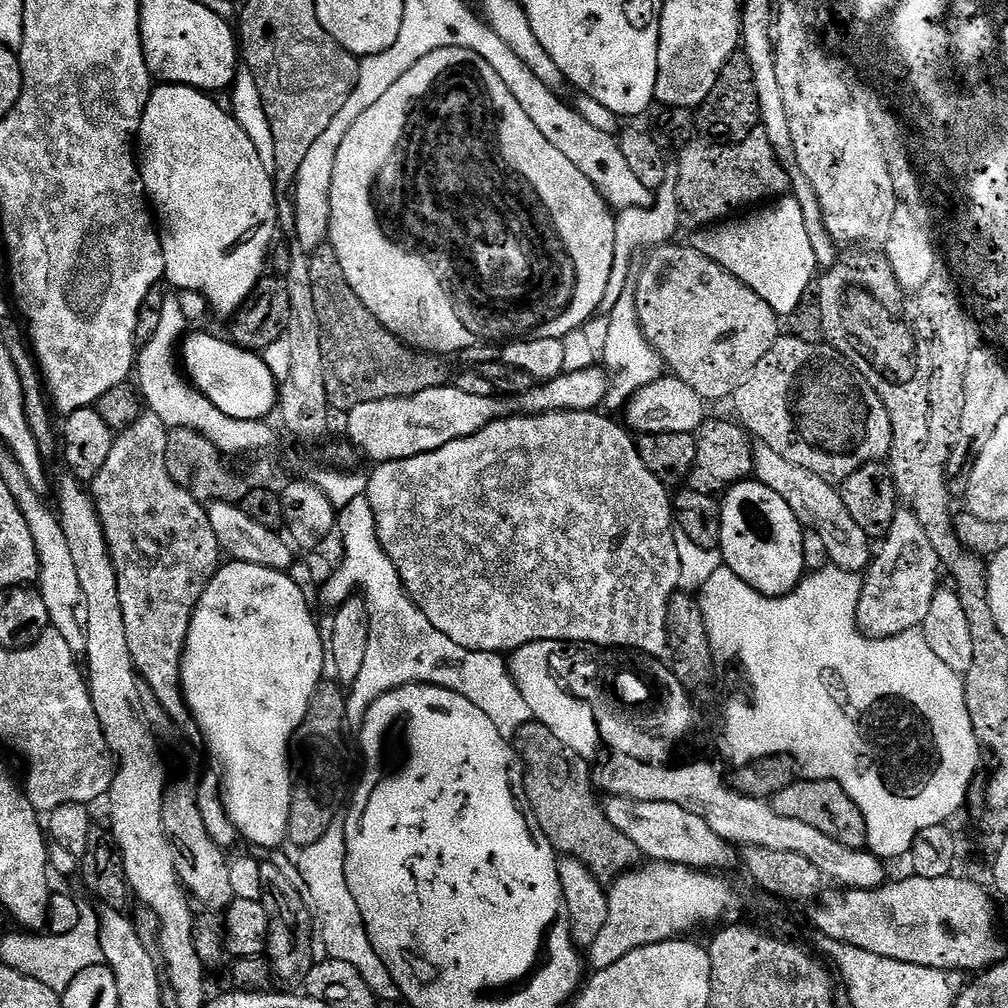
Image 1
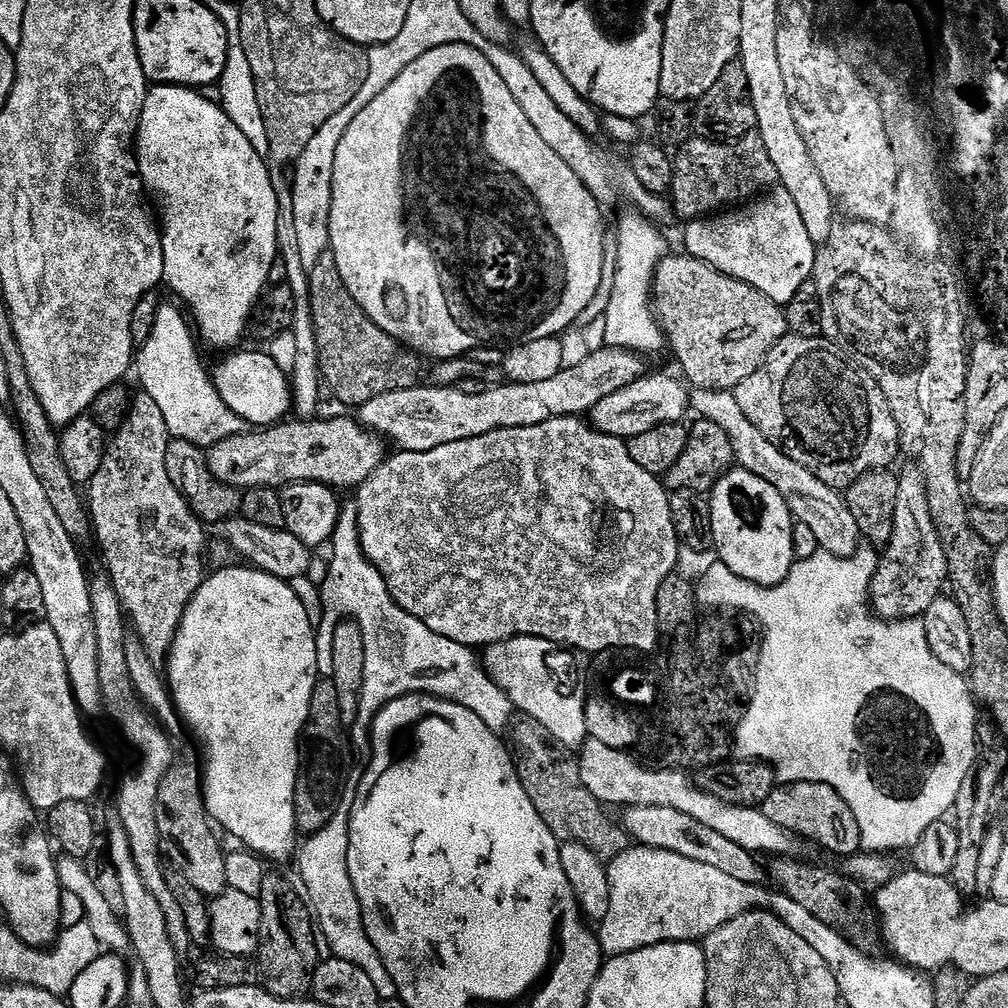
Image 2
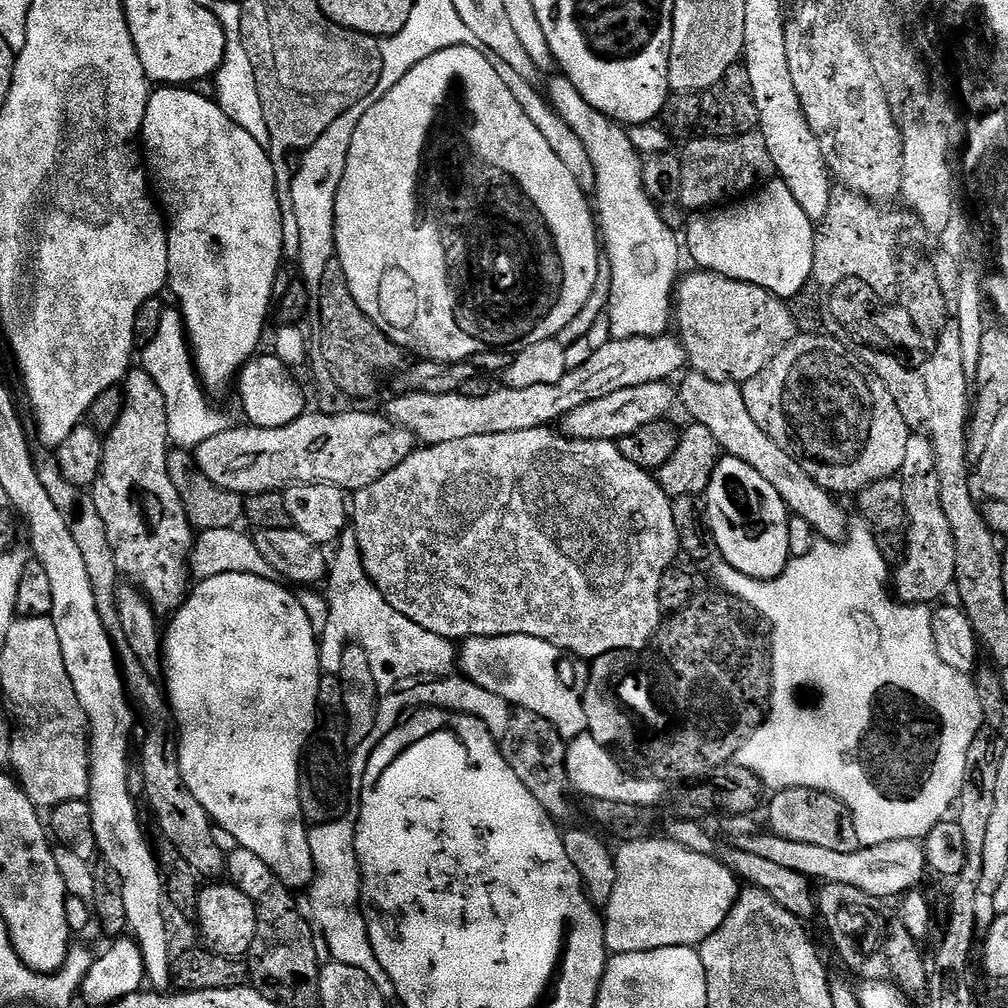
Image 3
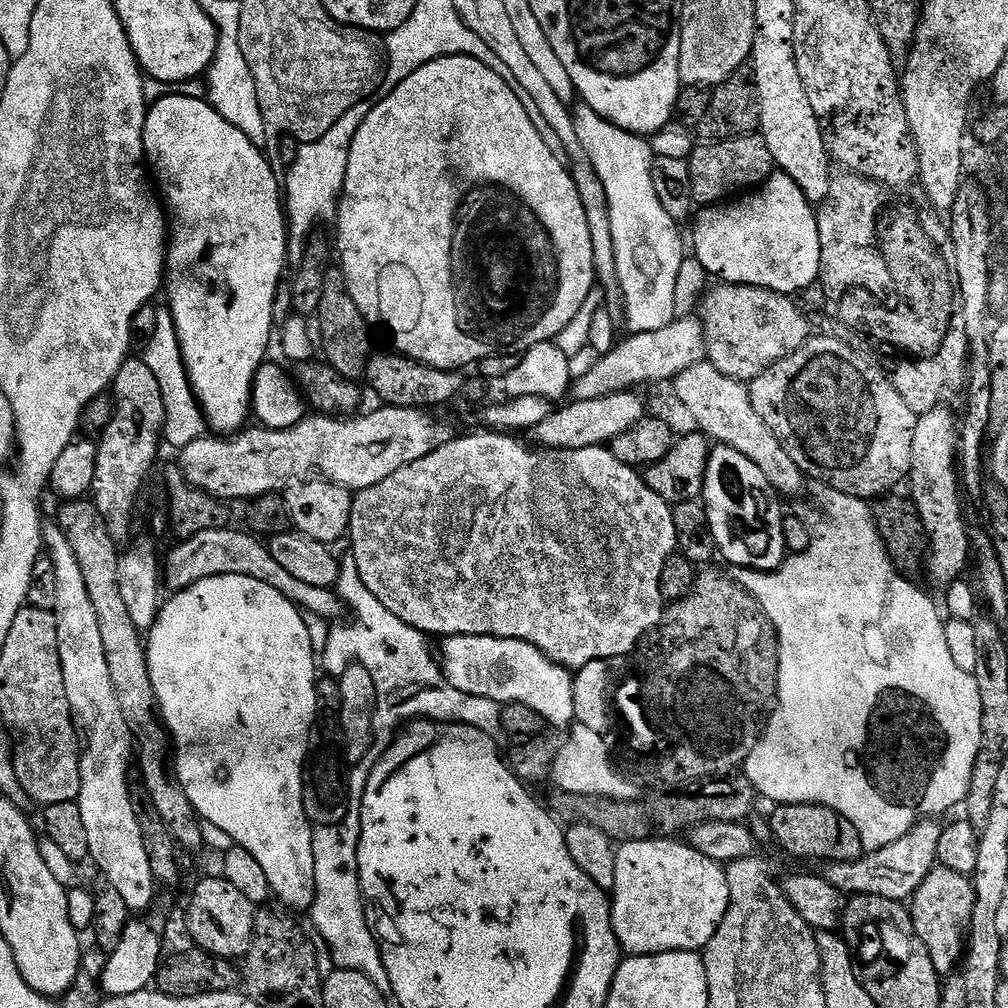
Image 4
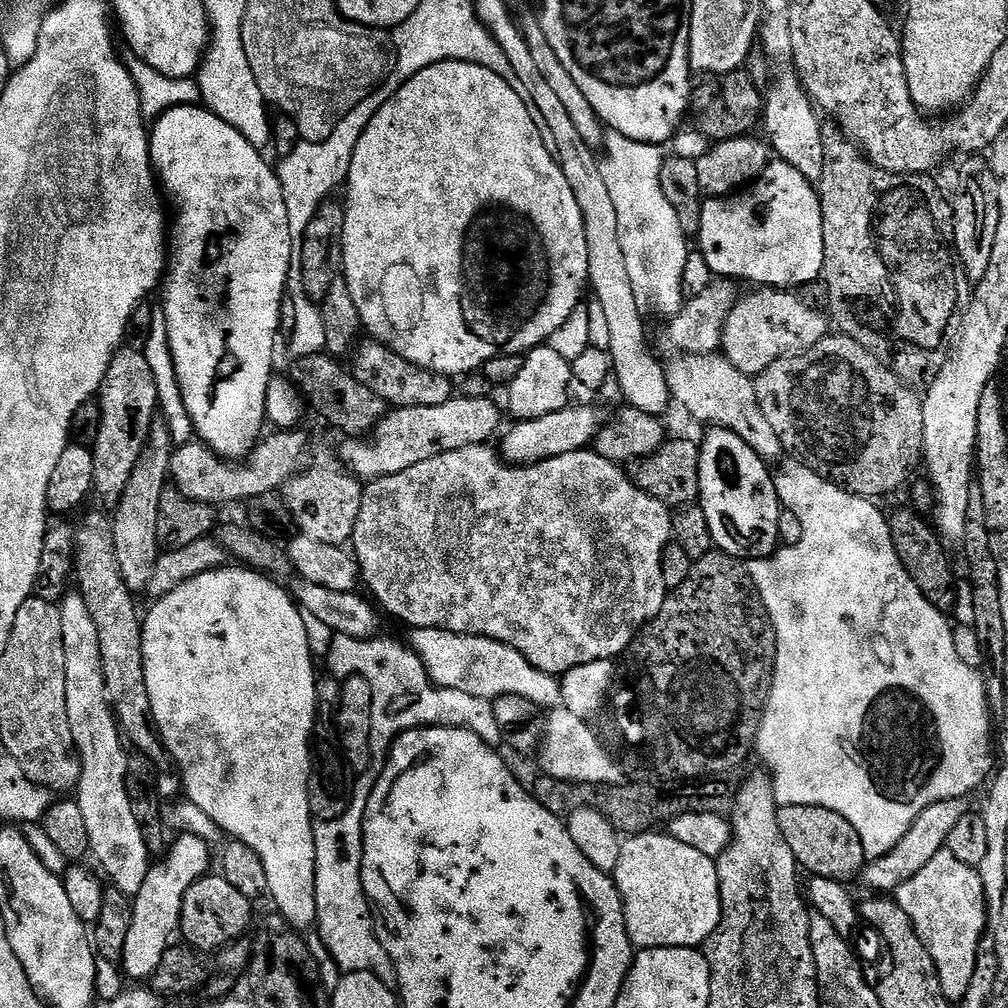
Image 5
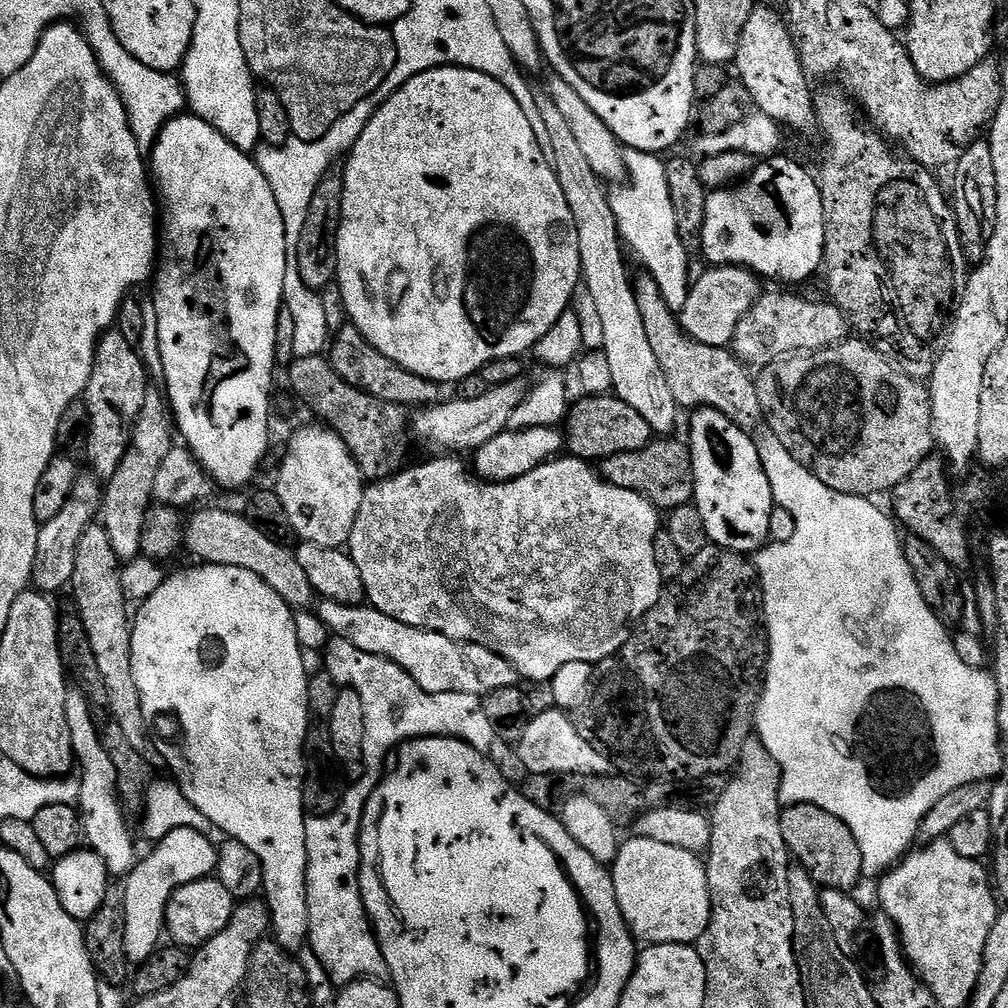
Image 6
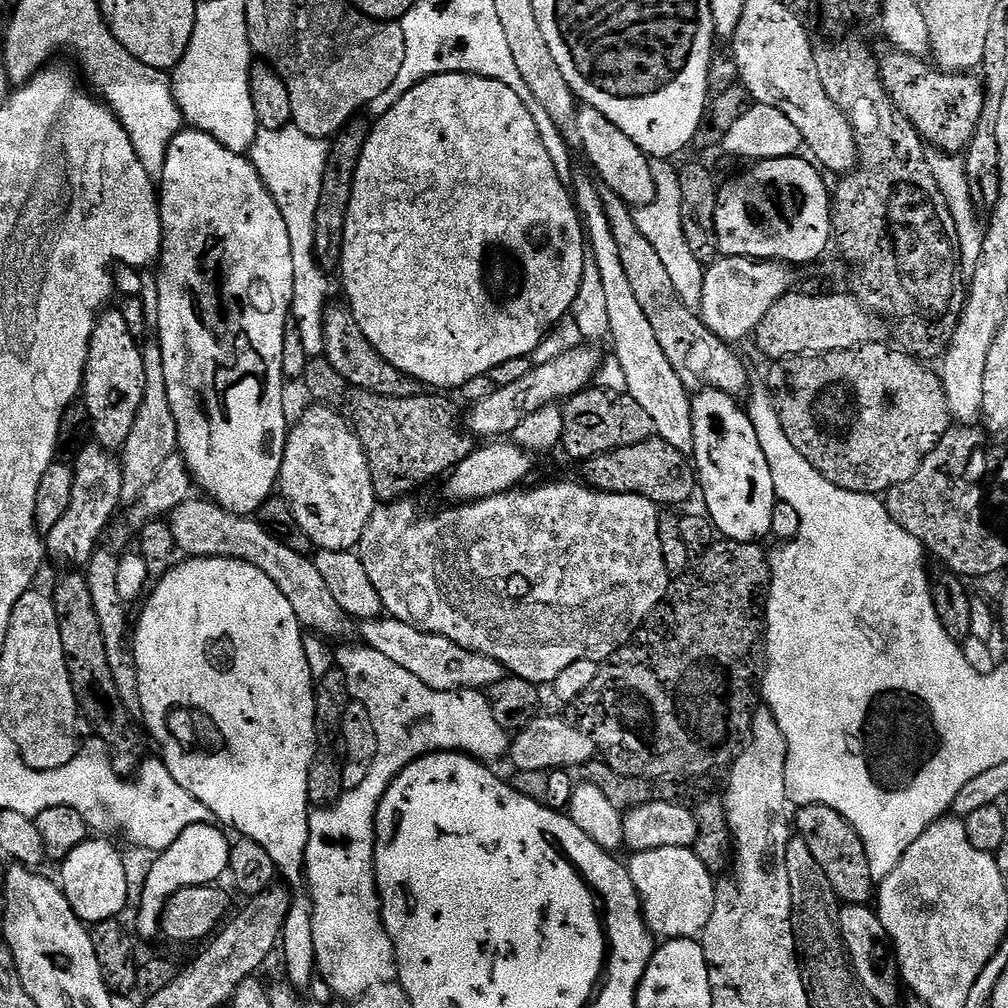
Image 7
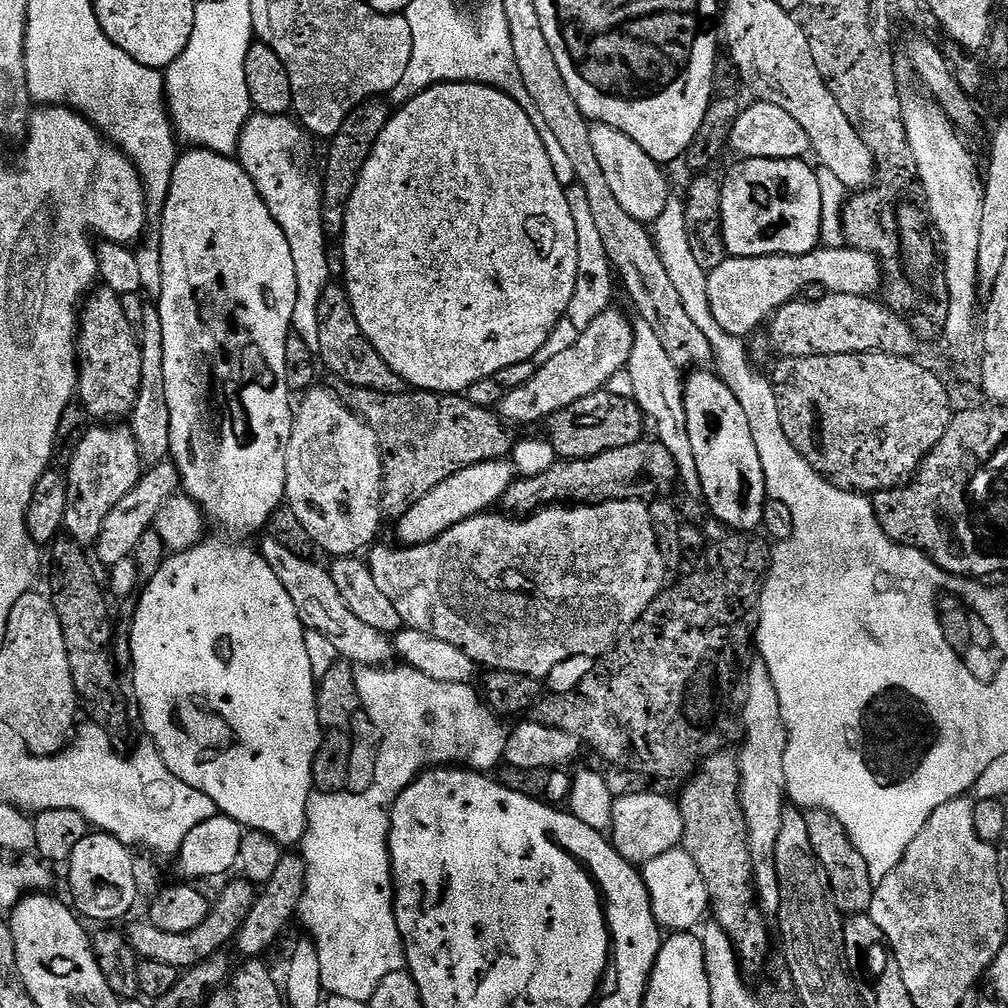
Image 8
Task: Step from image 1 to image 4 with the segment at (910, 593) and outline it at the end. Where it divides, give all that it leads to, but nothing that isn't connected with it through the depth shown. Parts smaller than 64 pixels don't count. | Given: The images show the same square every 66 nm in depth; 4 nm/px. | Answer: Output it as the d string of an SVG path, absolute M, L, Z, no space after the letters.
M937 406L931 410L925 411L922 418L917 419L916 430L914 432L914 446L912 447L912 471L910 473L910 484L912 480L912 492L910 491L910 499L916 505L918 514L922 518L922 526L924 527L924 535L927 540L926 544L926 572L928 568L928 576L936 584L947 586L954 583L955 580L961 579L965 575L964 567L970 564L970 528L964 525L964 512L960 509L960 498L962 499L961 481L958 479L958 420L951 416L944 409L944 406Z

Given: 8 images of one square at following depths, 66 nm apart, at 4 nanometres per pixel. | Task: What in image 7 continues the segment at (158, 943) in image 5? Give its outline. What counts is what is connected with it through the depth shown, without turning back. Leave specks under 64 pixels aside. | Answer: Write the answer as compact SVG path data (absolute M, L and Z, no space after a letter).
M215 823L195 824L182 834L170 847L155 857L156 872L148 876L144 884L144 893L140 896L140 932L144 936L161 935L160 915L164 912L164 904L178 890L193 888L195 884L215 885L220 875L228 872L228 859L232 844L224 837L225 829Z

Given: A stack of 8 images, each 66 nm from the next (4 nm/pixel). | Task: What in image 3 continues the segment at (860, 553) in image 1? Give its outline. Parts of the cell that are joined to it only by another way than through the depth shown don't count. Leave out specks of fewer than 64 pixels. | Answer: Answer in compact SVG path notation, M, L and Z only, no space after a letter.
M689 371L684 378L680 388L678 384L678 400L681 405L684 403L685 410L692 415L691 419L706 426L706 430L710 430L710 434L718 438L721 449L727 455L746 462L746 466L754 466L754 470L758 470L758 474L762 474L762 478L766 478L766 482L770 482L770 486L778 490L789 513L806 518L821 541L843 541L848 535L850 519L840 509L840 504L836 501L839 499L818 486L818 482L814 482L814 478L810 478L810 474L806 474L806 470L802 470L802 466L798 466L798 462L794 462L794 458L790 458L790 454L786 454L786 450L782 450L782 446L778 446L778 442L774 442L774 438L770 438L766 430L762 430L758 422L754 422L754 418L750 418L743 387L739 384L714 382L701 372Z

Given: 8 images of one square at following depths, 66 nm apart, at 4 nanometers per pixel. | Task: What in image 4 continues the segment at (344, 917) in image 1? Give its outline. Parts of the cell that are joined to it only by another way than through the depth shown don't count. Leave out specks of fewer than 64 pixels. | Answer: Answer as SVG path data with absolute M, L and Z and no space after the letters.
M349 818L340 824L322 824L312 833L314 842L314 882L316 883L316 897L310 909L312 920L316 923L315 935L324 939L328 952L332 955L333 965L346 970L358 970L366 974L375 984L387 985L388 975L380 947L372 928L368 924L368 915L364 913L364 895L360 889L360 875L358 874L358 824Z

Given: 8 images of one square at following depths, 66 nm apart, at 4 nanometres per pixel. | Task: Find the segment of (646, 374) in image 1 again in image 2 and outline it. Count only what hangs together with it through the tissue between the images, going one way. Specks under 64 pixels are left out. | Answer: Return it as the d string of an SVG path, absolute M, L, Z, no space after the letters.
M628 210L614 231L618 242L618 266L612 300L604 314L607 347L622 348L644 356L665 351L667 347L667 340L651 303L652 279L656 276L658 266L670 252L659 231L663 232L653 221L647 220L635 210Z

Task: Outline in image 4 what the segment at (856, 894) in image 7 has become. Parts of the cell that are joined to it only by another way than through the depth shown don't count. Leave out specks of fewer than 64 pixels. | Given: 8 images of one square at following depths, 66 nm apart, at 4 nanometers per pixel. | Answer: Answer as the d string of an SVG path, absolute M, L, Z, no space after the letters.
M778 804L771 810L772 832L777 842L796 856L813 856L819 862L831 862L856 860L866 851L856 827L825 804Z

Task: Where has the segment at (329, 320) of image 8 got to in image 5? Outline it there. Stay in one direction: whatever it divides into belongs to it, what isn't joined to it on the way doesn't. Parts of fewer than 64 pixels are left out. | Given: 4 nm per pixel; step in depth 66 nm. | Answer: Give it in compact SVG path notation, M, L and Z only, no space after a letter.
M361 343L355 349L356 358L354 364L350 366L350 371L356 381L361 382L368 390L374 391L374 394L382 398L385 405L392 408L421 408L442 405L453 399L456 388L451 377L426 371L417 364L394 354L384 344L367 343Z

